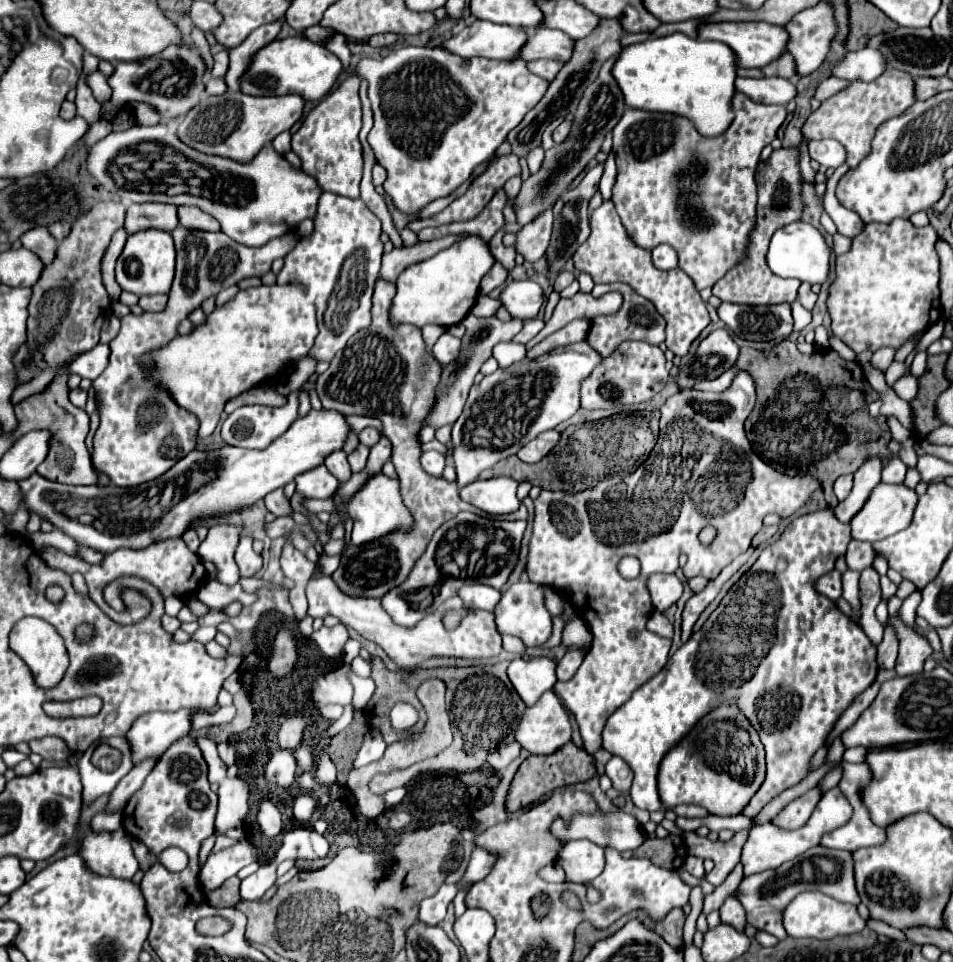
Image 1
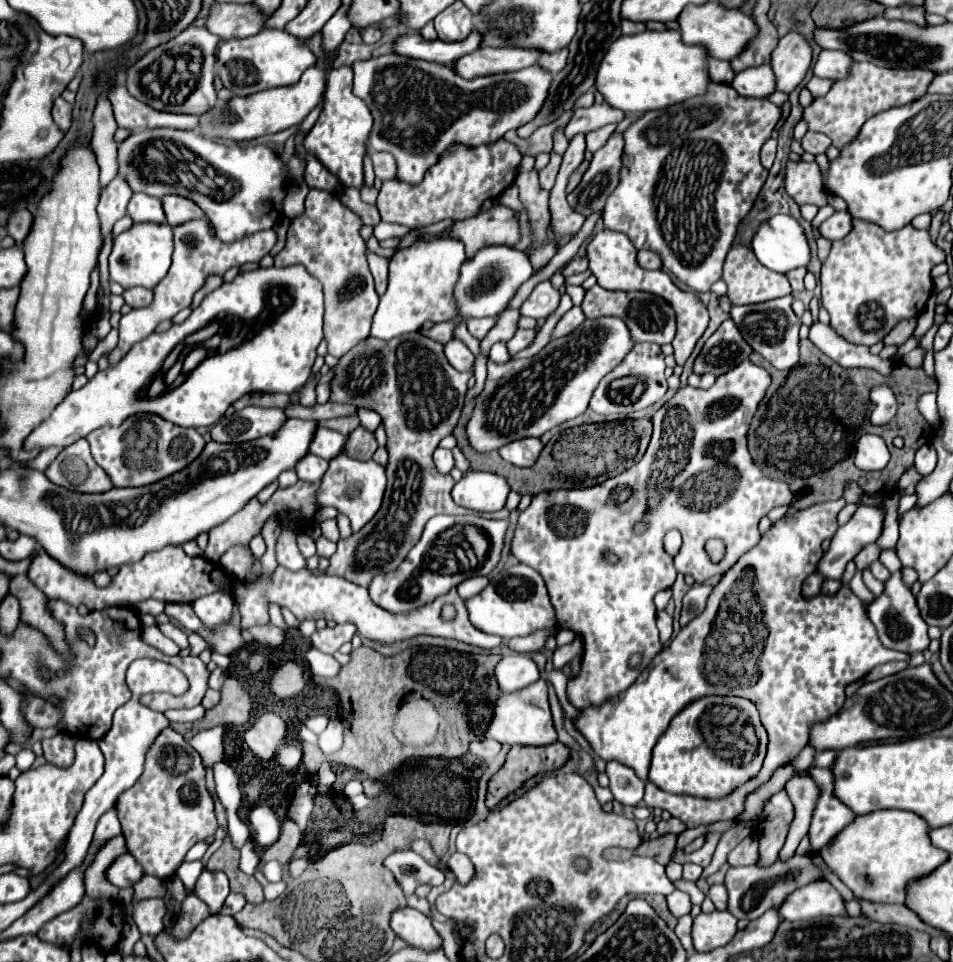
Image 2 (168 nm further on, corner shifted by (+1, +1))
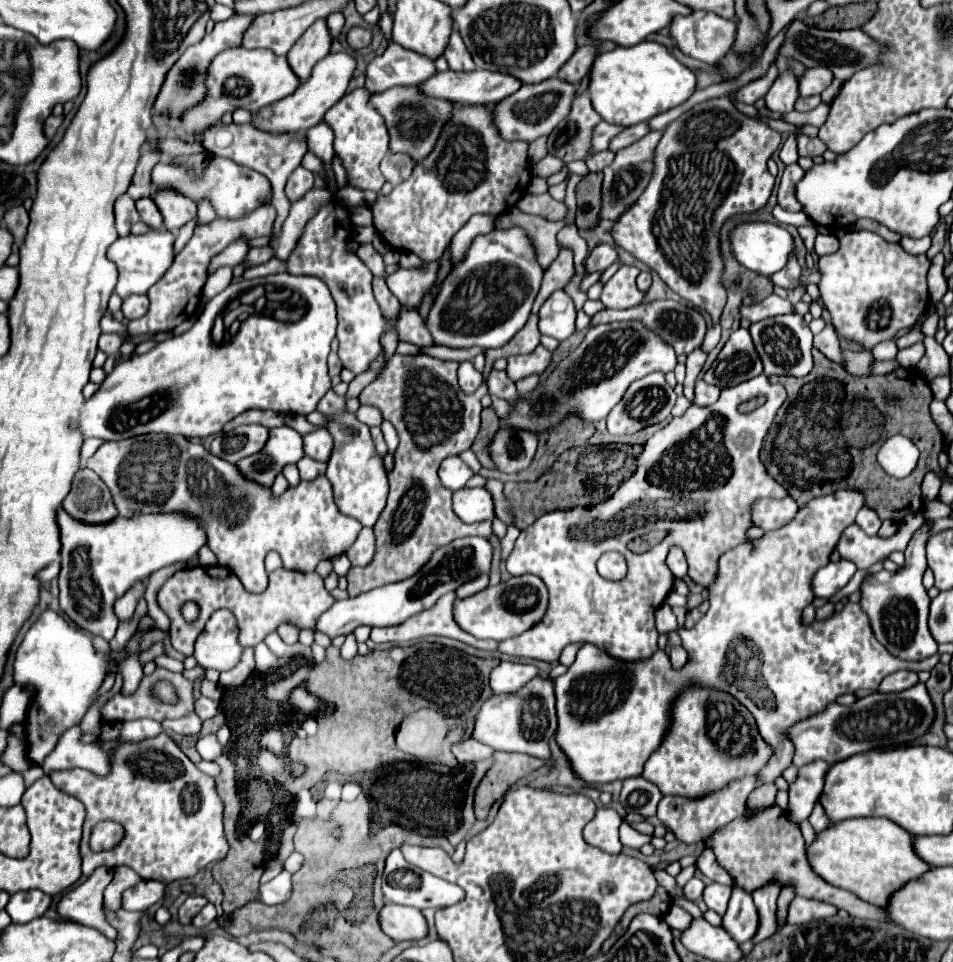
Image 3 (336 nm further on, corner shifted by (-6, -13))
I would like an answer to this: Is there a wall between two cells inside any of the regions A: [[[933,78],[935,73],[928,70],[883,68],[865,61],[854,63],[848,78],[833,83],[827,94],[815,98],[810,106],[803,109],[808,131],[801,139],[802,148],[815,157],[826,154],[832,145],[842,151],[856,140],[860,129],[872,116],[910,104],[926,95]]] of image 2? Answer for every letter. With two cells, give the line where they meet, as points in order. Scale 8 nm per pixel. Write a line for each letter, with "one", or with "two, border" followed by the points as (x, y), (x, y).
A: two, border (808, 131), (823, 133), (833, 144)

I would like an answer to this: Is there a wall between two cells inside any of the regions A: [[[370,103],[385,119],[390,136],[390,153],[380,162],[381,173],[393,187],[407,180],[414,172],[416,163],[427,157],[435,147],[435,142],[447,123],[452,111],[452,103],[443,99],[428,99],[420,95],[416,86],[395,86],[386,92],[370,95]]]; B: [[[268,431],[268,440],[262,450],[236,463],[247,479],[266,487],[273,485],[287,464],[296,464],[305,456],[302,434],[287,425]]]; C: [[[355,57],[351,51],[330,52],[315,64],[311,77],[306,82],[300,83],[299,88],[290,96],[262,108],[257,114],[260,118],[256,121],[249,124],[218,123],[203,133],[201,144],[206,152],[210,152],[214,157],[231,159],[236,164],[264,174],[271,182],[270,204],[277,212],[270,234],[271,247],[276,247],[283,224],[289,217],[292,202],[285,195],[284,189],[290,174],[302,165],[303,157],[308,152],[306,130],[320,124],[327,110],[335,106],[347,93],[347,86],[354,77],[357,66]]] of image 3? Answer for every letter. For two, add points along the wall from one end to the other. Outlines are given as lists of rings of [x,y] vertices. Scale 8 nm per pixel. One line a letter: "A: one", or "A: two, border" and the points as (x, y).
A: two, border (390, 153), (405, 152), (415, 163)
B: one
C: two, border (253, 122), (257, 127), (265, 130), (278, 132), (305, 131)

